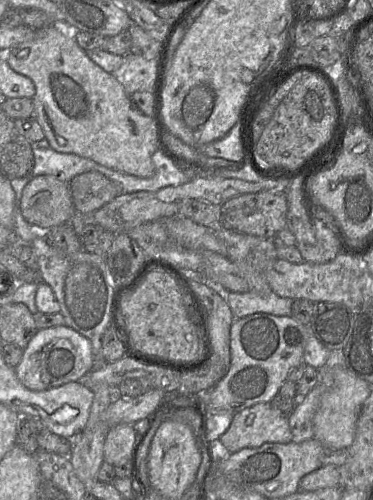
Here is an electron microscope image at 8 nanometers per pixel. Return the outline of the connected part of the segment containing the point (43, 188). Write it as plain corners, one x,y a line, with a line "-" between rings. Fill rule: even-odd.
53,175
31,179
22,191
18,208
29,224
42,228
69,224
76,212
69,182

